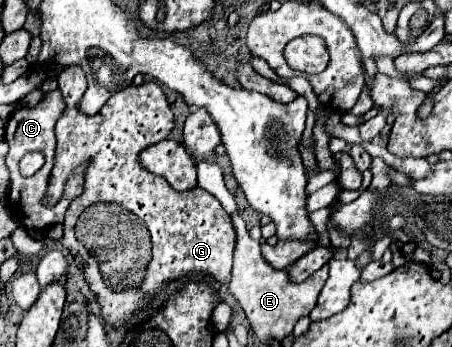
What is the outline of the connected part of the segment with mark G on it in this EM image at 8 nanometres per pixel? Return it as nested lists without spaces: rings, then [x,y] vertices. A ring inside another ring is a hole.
[[[69,66],[61,70],[57,82],[67,102],[67,110],[55,126],[55,166],[43,203],[49,207],[57,204],[63,196],[63,186],[71,170],[87,160],[93,160],[89,166],[85,192],[75,198],[65,212],[61,242],[71,252],[75,262],[83,266],[85,280],[91,292],[95,292],[97,296],[103,320],[113,328],[127,324],[133,316],[149,308],[157,292],[165,290],[169,282],[185,278],[185,274],[205,274],[221,284],[227,284],[231,280],[231,264],[235,252],[235,228],[231,224],[231,216],[207,190],[193,188],[187,192],[175,192],[167,184],[167,180],[151,174],[139,160],[139,154],[145,148],[157,144],[159,140],[165,140],[173,130],[173,112],[165,100],[161,86],[155,82],[129,86],[113,94],[97,114],[87,116],[77,108],[87,90],[83,70],[79,66]],[[95,200],[111,200],[111,204],[119,204],[119,208],[135,212],[135,216],[139,216],[139,220],[147,224],[147,232],[151,232],[151,264],[147,266],[147,276],[139,286],[139,292],[135,292],[135,300],[119,300],[119,296],[103,292],[103,288],[99,288],[99,284],[103,284],[103,280],[99,280],[99,268],[95,268],[91,260],[79,258],[83,256],[83,248],[79,248],[79,240],[75,240],[75,220],[79,218],[79,212],[83,212],[87,204],[95,204]]]

